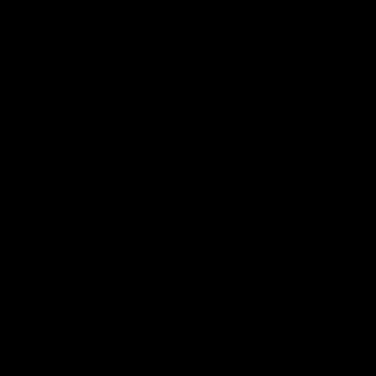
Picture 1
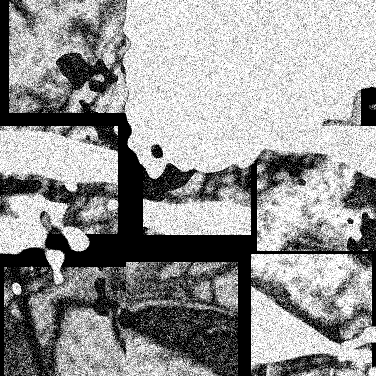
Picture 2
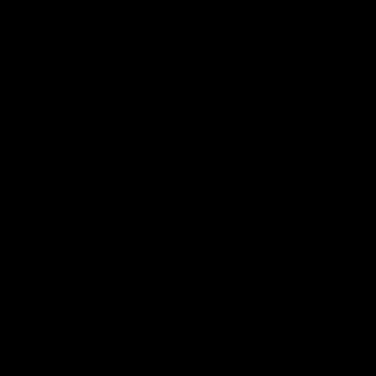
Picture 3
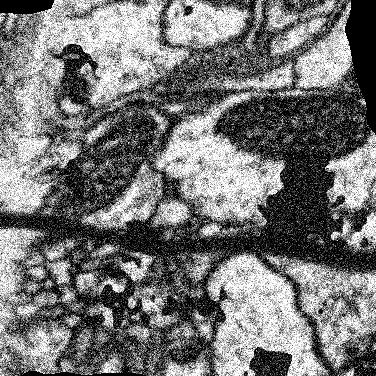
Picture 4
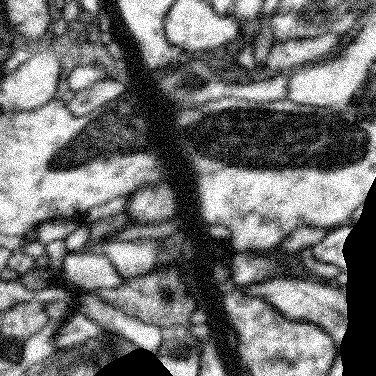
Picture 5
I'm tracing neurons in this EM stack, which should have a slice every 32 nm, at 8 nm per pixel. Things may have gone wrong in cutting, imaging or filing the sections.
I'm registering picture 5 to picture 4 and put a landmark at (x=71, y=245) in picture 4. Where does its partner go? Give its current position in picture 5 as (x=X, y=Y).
(x=71, y=227)

